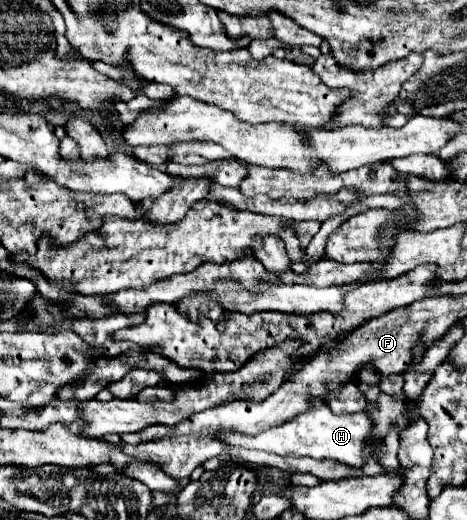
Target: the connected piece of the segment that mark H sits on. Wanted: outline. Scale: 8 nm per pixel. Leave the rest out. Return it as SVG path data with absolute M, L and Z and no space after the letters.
M313 397L313 409L309 413L301 413L293 417L293 421L287 421L285 425L245 435L245 433L217 433L221 441L225 441L231 447L243 447L243 449L259 449L267 453L275 453L281 457L311 457L311 459L335 459L345 465L361 467L363 465L363 451L365 451L365 439L369 431L373 429L373 421L367 413L341 413L335 415L325 401L317 401Z

